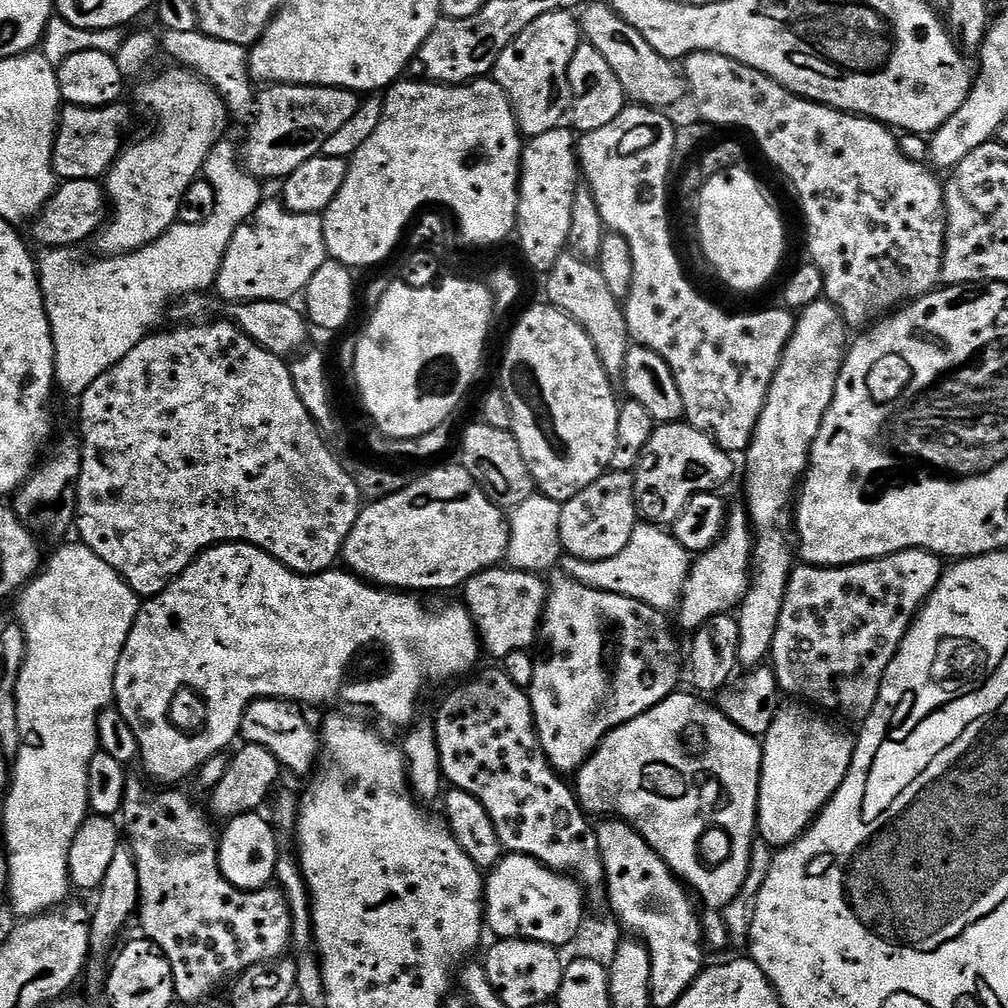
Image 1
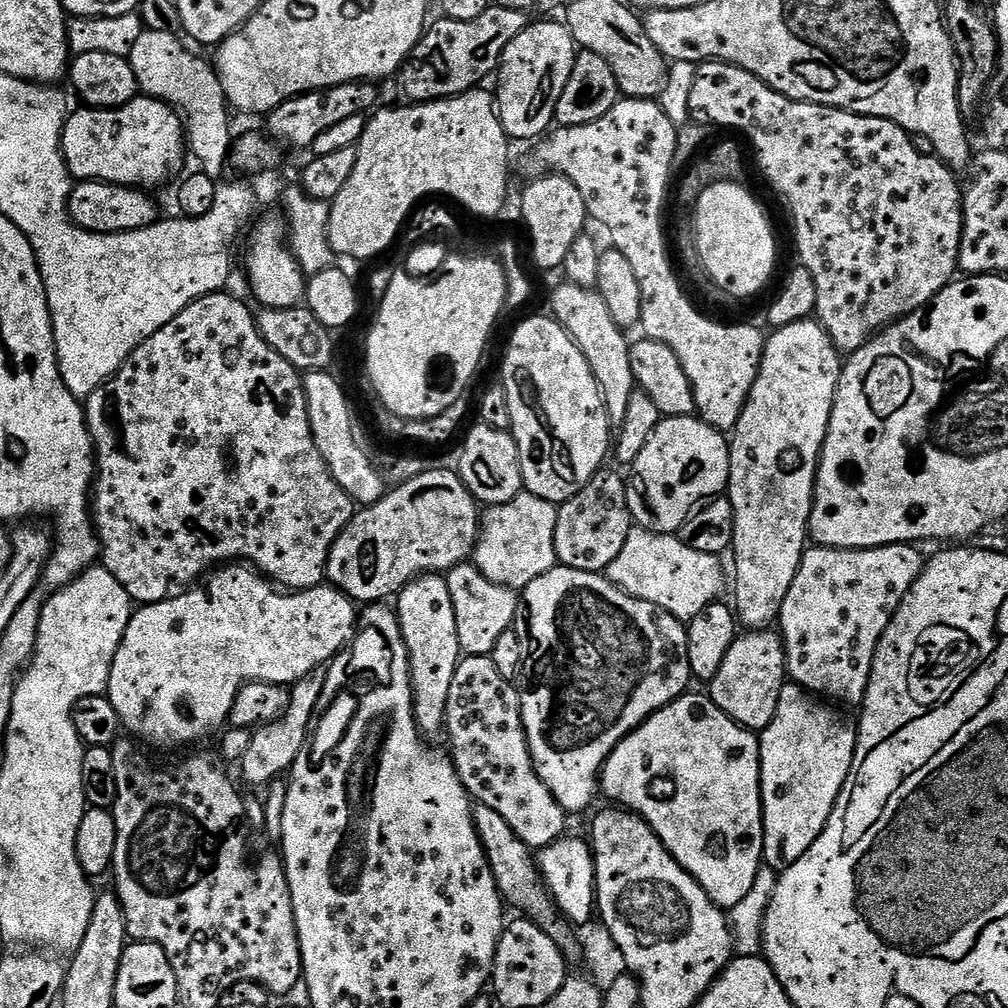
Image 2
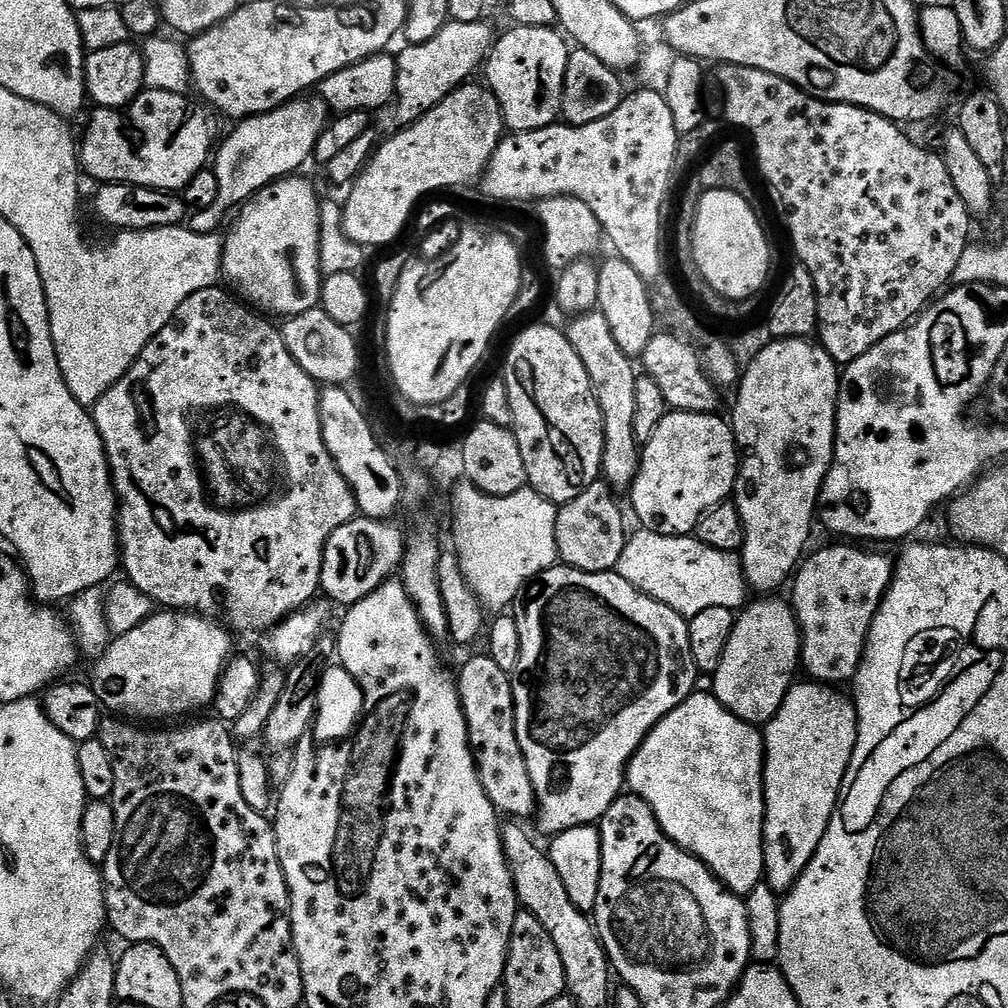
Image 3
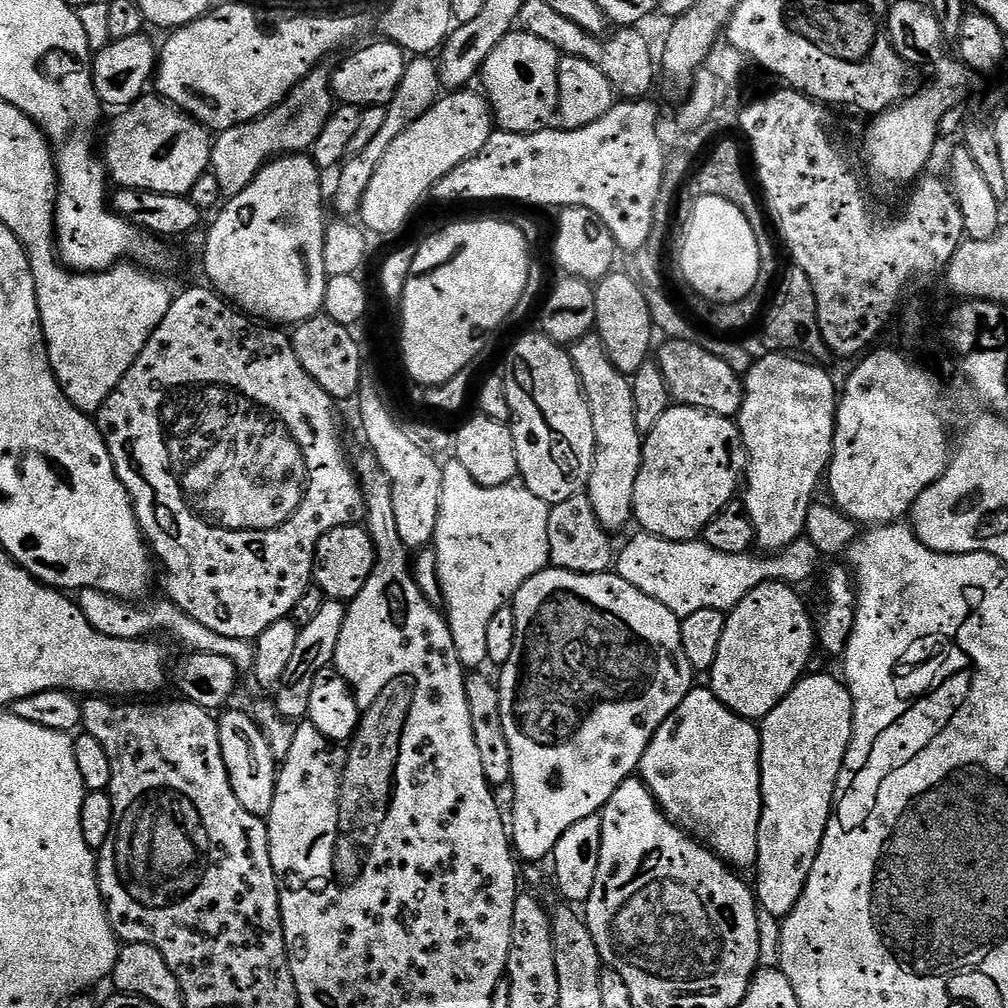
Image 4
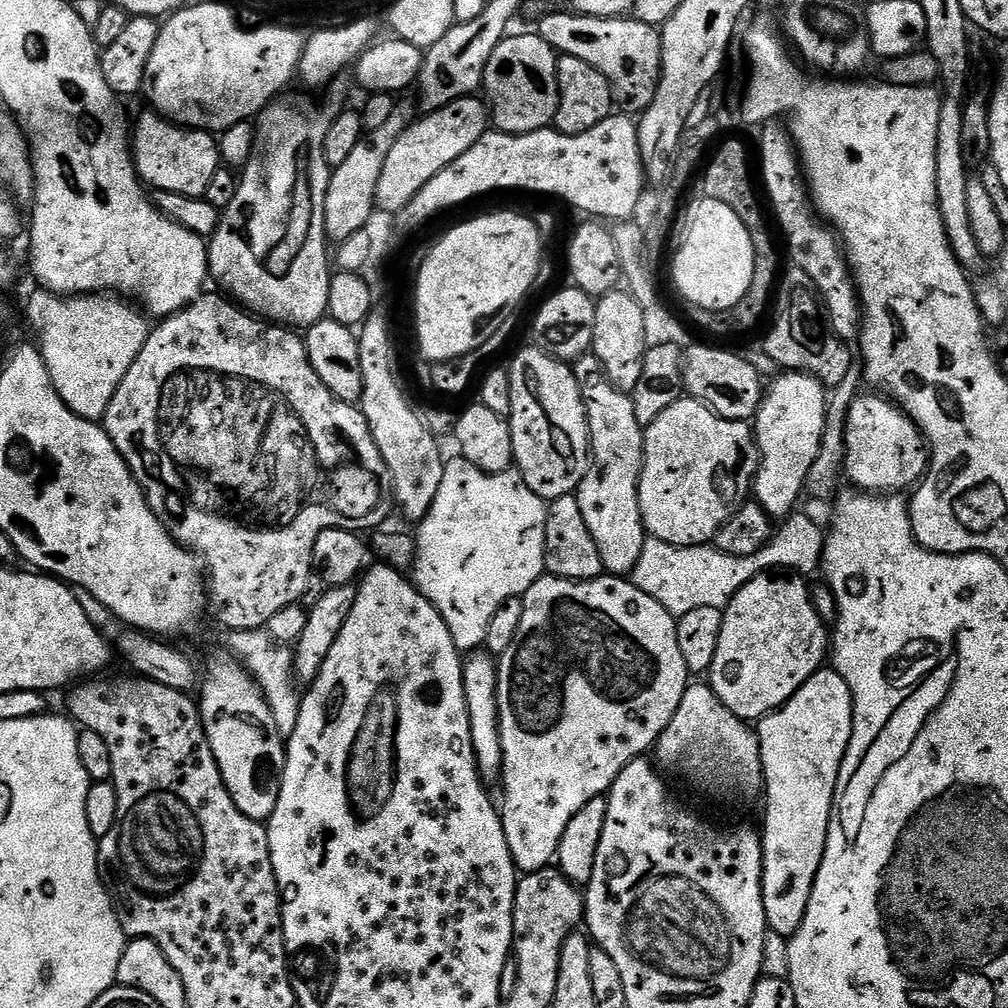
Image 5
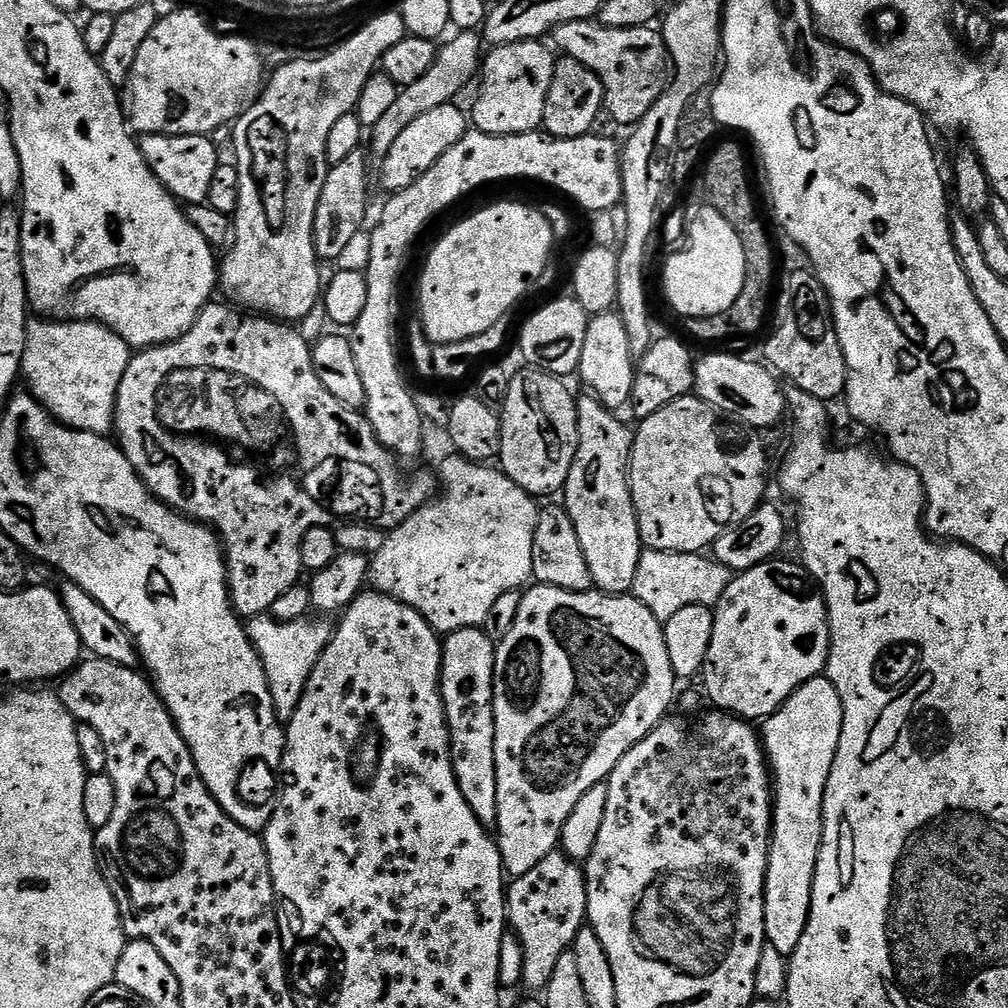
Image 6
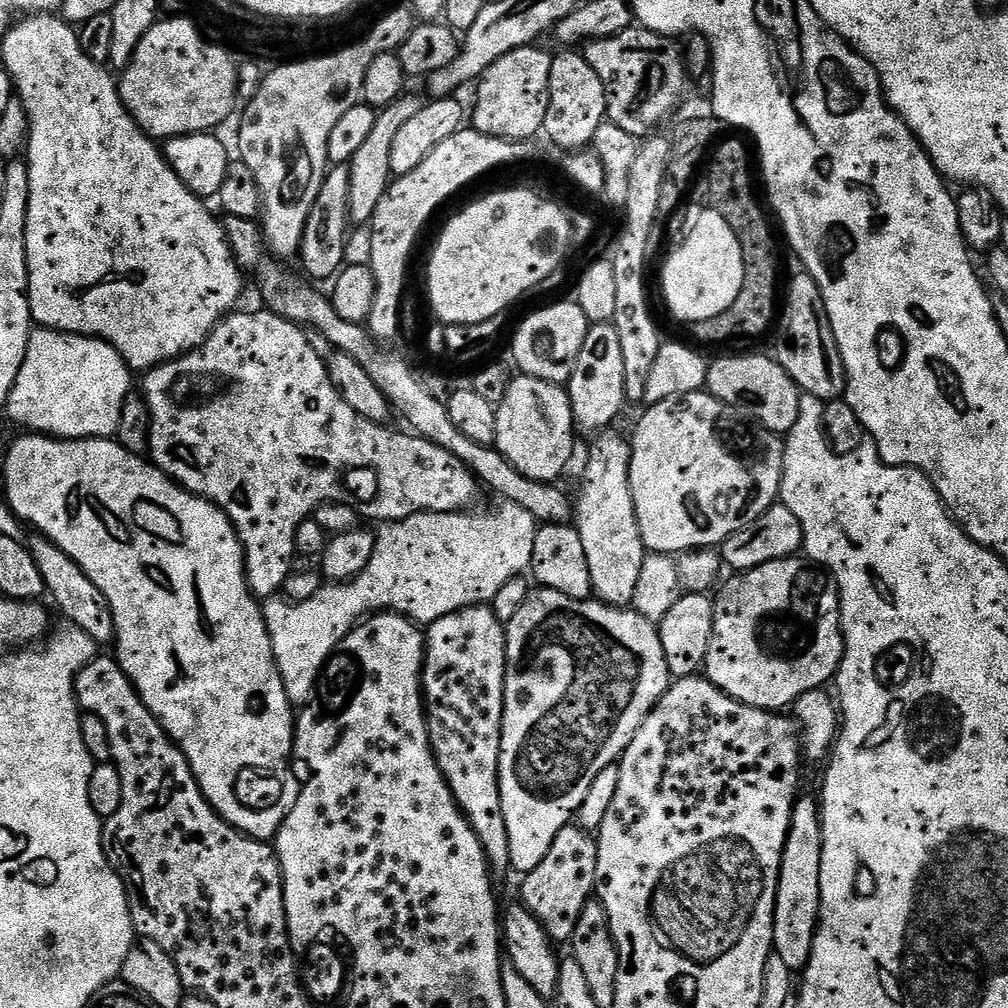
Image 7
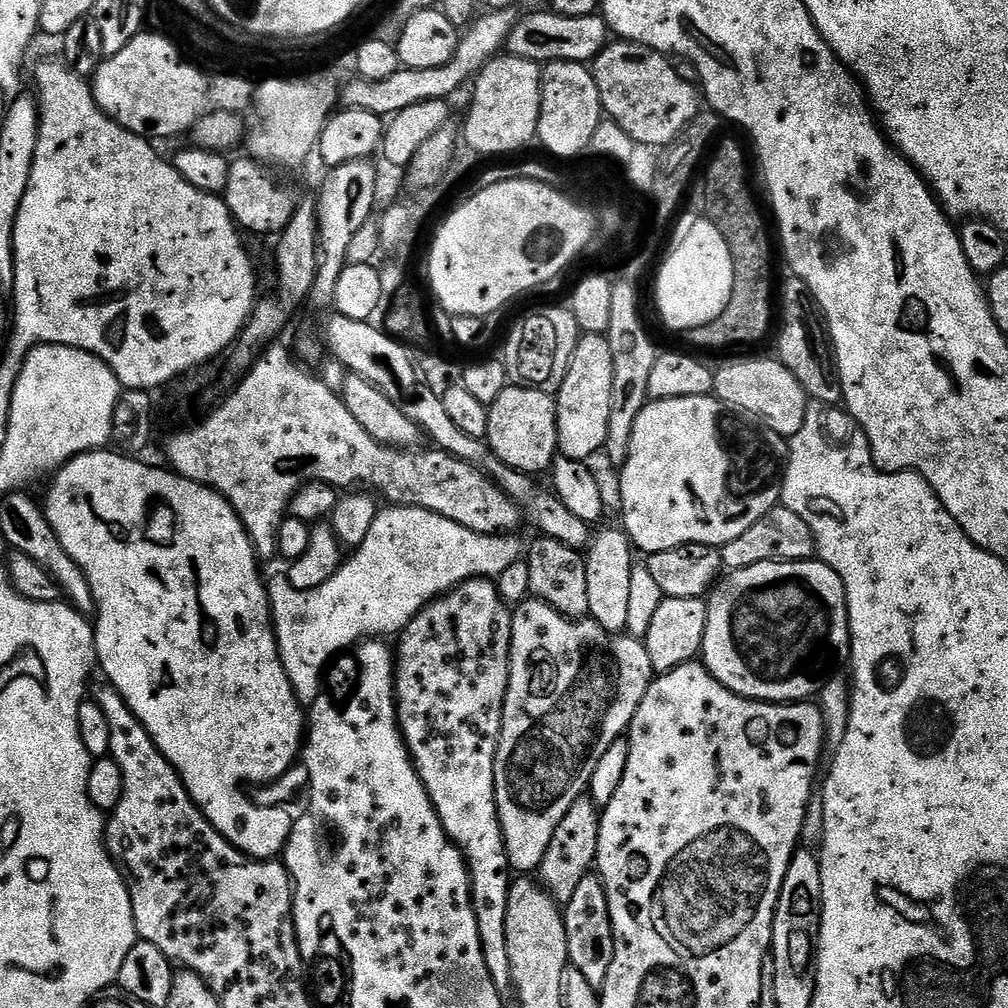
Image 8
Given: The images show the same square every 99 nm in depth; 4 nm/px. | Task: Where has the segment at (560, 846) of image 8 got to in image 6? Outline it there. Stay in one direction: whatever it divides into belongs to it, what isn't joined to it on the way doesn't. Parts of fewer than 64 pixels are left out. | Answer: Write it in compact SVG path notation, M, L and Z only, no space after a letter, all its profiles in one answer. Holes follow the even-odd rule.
M557 850L549 854L542 862L538 862L538 866L534 866L534 870L530 870L530 874L522 874L521 876L515 877L507 885L506 895L508 898L508 924L513 928L515 935L520 938L520 945L524 950L524 971L522 973L522 984L523 987L528 987L529 993L536 994L539 990L547 989L550 978L554 974L554 966L558 966L558 958L562 958L564 952L569 951L573 942L576 940L577 934L580 932L581 928L585 927L586 921L588 919L588 878L585 869L581 867L577 861L569 859L568 856L564 854L563 851Z

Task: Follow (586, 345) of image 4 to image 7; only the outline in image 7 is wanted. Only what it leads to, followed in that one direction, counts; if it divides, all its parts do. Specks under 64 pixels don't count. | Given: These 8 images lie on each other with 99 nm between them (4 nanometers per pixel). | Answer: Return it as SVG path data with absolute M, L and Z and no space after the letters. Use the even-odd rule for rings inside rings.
M601 431L588 448L580 497L574 500L574 526L580 531L586 562L590 562L590 582L595 599L613 608L623 608L631 605L634 598L646 549L638 530L634 498L628 481L632 449L625 437L623 440L612 431Z

